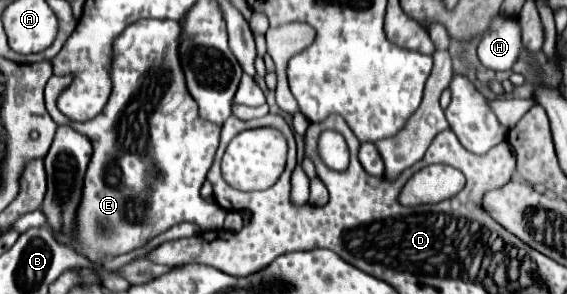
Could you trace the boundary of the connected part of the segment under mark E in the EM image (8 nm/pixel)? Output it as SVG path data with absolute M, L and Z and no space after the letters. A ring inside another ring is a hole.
M139 20L135 24L131 24L125 32L121 32L117 36L117 40L113 42L113 52L111 52L111 80L113 80L113 92L109 96L109 102L107 106L103 108L103 112L89 120L89 122L73 122L69 118L65 118L59 110L57 110L57 96L59 92L71 84L73 76L67 74L67 76L51 76L47 86L45 86L45 106L47 106L47 112L49 116L55 120L57 126L71 126L73 130L77 130L79 134L85 134L91 144L93 144L93 156L91 156L91 162L89 162L89 168L87 168L87 174L85 174L85 190L83 190L83 202L81 202L81 214L77 214L77 242L71 244L75 246L77 252L85 254L89 260L97 262L97 260L103 260L103 258L113 258L113 256L119 256L119 254L125 254L125 252L131 252L133 248L139 248L139 246L145 246L151 238L155 238L157 234L169 230L171 226L175 224L181 224L181 222L193 222L197 224L201 230L221 230L223 228L223 218L227 214L227 210L223 210L219 204L215 202L207 202L199 196L199 190L205 182L205 176L211 168L211 162L213 162L213 156L215 156L215 150L219 146L219 136L221 136L221 126L219 124L213 124L209 120L203 120L199 116L199 106L197 102L193 100L193 96L189 94L187 90L187 82L185 82L185 74L183 74L183 68L181 68L181 56L179 56L179 44L181 44L181 36L183 36L183 26L181 22L175 22L175 20Z

